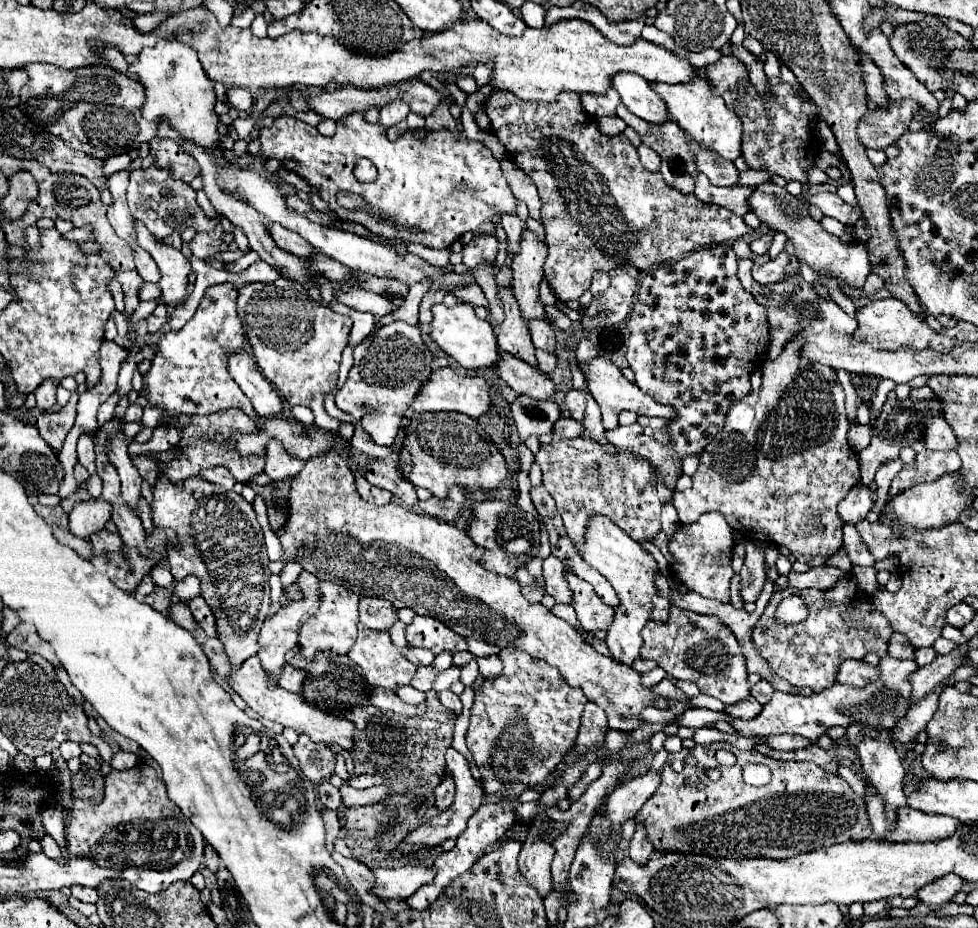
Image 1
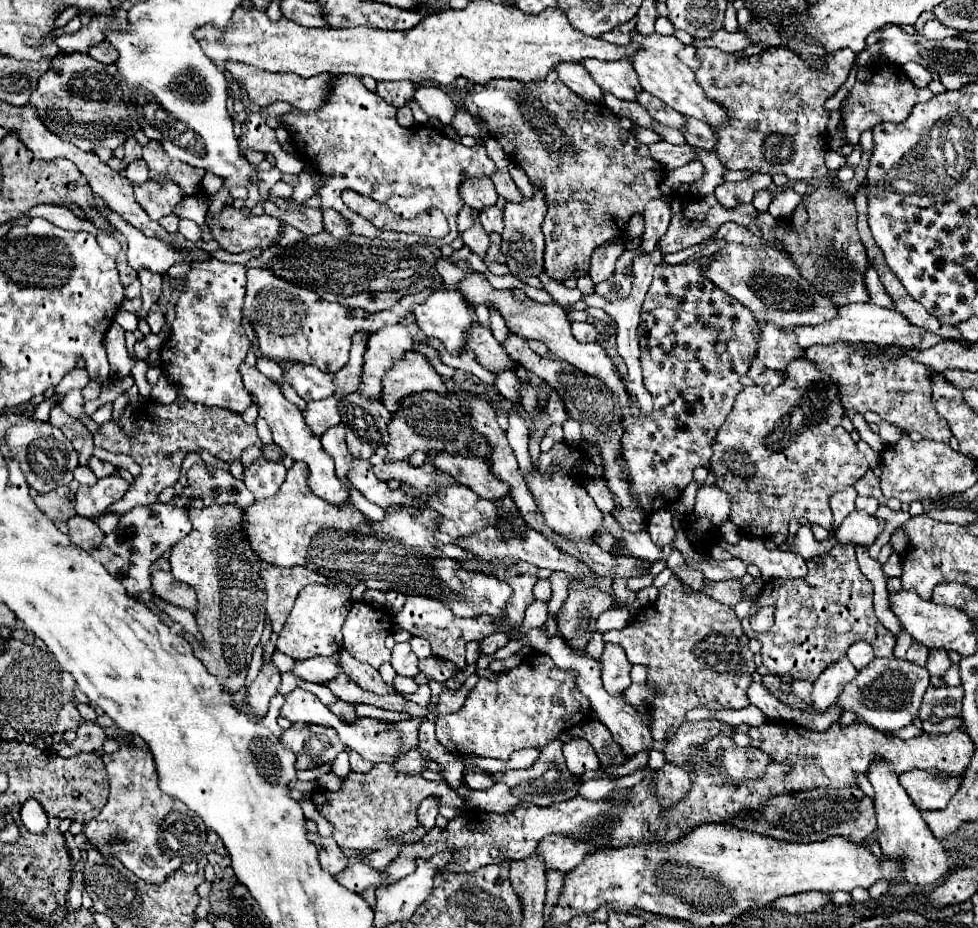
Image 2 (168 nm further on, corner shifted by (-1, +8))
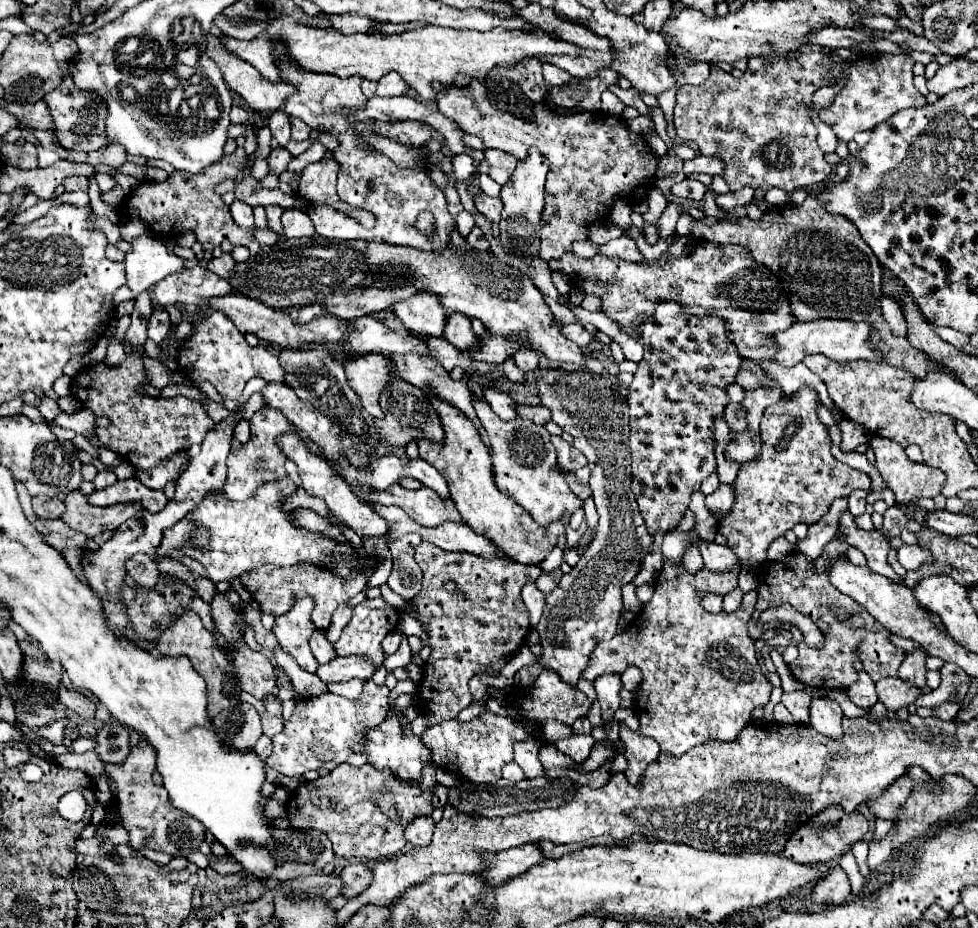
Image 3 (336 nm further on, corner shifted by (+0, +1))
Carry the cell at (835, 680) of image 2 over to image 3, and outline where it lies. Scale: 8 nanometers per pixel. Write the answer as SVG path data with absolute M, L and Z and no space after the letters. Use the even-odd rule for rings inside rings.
M815 698L811 702L811 726L817 732L821 732L823 736L841 740L843 738L841 718L843 718L843 712L837 702L833 702L829 698Z

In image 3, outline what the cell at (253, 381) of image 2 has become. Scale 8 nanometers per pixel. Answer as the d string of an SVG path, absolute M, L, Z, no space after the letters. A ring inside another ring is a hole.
M295 432L283 434L283 438L279 438L279 448L285 452L285 456L287 456L289 460L293 460L293 462L297 464L299 476L301 476L301 486L303 486L311 496L323 498L325 504L327 504L327 508L329 508L333 514L339 514L339 518L343 518L343 522L345 522L349 528L353 528L357 536L361 536L361 538L381 538L381 536L387 538L387 534L389 534L389 524L387 524L387 520L385 520L383 516L379 516L379 514L371 508L371 504L361 502L361 500L353 494L353 490L349 488L349 484L343 482L341 478L337 478L337 476L333 474L331 466L329 466L323 458L311 454L311 452L307 450L307 446L299 440L299 436L297 436Z

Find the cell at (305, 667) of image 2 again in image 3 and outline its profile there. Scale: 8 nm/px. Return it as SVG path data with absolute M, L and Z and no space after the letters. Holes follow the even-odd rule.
M337 656L333 658L329 664L319 666L317 676L327 682L347 682L351 678L359 678L359 680L369 680L375 674L377 666L365 658L365 656Z

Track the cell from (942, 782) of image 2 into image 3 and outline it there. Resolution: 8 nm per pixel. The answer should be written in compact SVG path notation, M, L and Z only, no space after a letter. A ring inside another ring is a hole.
M911 766L911 768L907 768L907 772L905 772L903 776L899 776L879 798L867 802L869 810L875 814L875 818L897 820L899 808L905 804L907 796L911 794L913 784L917 784L917 782L935 786L935 782L931 782L931 778L929 778L929 774L927 774L925 770L921 770L919 766Z

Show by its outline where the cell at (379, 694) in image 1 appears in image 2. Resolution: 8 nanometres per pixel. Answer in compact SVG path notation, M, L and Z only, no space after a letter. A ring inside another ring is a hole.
M340 649L340 653L338 653L338 663L340 663L342 671L344 671L356 685L360 685L364 691L372 691L372 693L376 693L376 695L396 693L388 683L382 681L378 669L374 669L372 665L366 665L366 663L360 663L360 661L352 659L352 655L348 655L348 651Z

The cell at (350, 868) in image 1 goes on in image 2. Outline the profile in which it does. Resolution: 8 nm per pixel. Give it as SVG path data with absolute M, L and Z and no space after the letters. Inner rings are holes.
M310 833L310 839L318 845L318 853L320 853L320 865L336 875L342 873L344 867L348 867L348 857L342 853L342 849L338 847L338 843L332 837L322 837L318 833Z

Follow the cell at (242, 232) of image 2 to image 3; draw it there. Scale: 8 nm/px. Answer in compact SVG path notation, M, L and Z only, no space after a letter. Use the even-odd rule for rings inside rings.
M237 138L237 150L229 156L225 156L221 162L207 166L205 170L191 174L191 172L173 172L165 182L151 182L145 180L139 184L137 190L129 192L125 196L121 212L129 218L139 218L143 220L149 230L157 238L177 238L183 230L189 230L197 236L197 240L203 244L207 252L213 252L221 242L227 238L231 244L247 246L253 240L253 228L241 228L233 222L229 208L223 204L221 196L215 194L215 186L227 178L235 180L239 168L243 166L243 158L247 156L243 150L245 138Z

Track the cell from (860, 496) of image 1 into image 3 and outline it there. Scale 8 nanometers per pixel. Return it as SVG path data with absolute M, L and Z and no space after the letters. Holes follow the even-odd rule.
M845 498L835 500L833 506L831 506L831 510L829 510L829 514L823 516L819 522L811 524L807 536L801 538L801 540L797 540L799 552L803 552L809 562L813 562L823 552L825 544L835 538L835 534L837 534L837 520L839 520L839 514L845 508L847 508L847 500Z

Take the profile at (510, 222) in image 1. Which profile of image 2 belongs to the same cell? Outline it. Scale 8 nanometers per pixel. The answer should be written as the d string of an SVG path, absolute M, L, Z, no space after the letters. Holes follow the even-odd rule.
M498 169L496 175L492 175L492 183L494 183L498 195L504 197L508 203L520 203L522 201L522 195L520 195L518 187L514 185L514 181L512 181L508 171L500 171Z

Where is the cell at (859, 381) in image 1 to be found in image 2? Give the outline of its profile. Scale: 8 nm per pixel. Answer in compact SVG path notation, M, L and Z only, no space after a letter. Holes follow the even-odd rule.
M842 343L834 345L812 345L806 349L806 357L816 361L818 367L824 367L840 383L840 399L844 409L852 409L856 413L874 411L884 421L900 427L906 433L920 433L930 441L948 441L952 437L948 421L940 417L932 403L932 381L928 367L920 363L912 363L912 359L898 359L898 363L876 363L860 351L852 351Z

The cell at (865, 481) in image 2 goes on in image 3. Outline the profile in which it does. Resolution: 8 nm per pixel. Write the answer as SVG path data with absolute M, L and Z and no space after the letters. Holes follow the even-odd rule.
M855 490L849 496L849 510L853 516L861 516L865 512L865 506L867 506L865 498L867 498L867 492L863 492L863 490Z

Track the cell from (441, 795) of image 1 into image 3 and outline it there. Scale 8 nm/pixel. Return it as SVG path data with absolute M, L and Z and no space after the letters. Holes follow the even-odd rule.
M419 816L405 828L403 836L413 846L427 846L431 842L433 828L435 828L435 822L431 816Z

